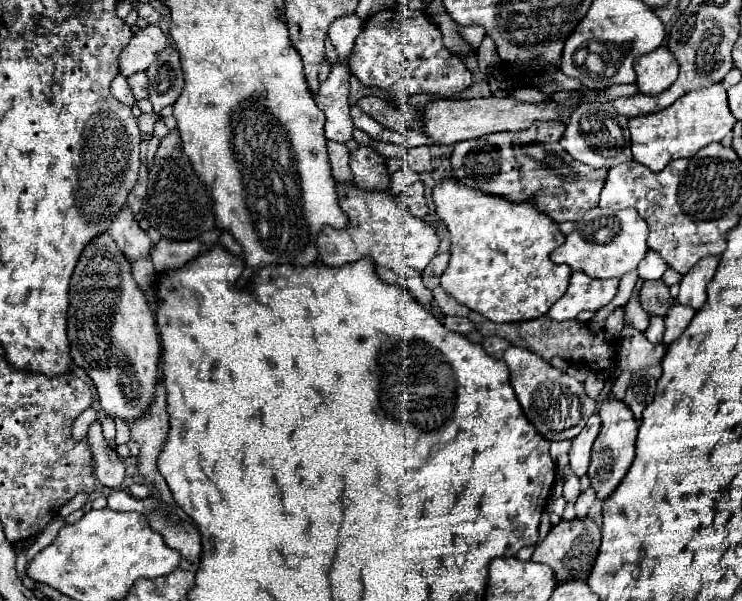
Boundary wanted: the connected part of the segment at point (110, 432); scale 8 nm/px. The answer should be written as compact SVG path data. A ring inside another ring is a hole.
M109 416L109 418L101 420L101 426L103 426L103 436L105 436L107 444L111 448L115 448L115 422L113 422L113 418Z

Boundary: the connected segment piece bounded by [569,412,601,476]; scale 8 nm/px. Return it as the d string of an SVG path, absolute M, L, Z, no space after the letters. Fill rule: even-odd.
M595 412L589 418L587 426L581 430L581 434L577 438L573 438L573 446L571 446L571 452L569 452L569 466L577 476L583 476L589 468L591 448L593 448L597 434L599 434L599 426L601 426L601 418Z

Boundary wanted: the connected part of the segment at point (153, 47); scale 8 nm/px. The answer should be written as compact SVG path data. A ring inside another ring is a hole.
M159 26L139 28L119 56L119 72L123 76L131 76L139 70L147 70L147 66L151 66L151 62L155 62L155 58L167 46L169 38Z

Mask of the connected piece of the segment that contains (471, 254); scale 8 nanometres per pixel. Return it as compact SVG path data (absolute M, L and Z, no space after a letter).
M443 178L433 188L433 202L437 216L447 224L451 234L451 260L441 276L441 286L459 304L465 304L491 322L521 322L547 314L555 300L565 294L571 268L567 264L551 262L551 252L565 242L565 236L561 234L559 224L551 222L547 214L539 214L531 202L507 202L505 198L471 190L471 186L463 186L457 178Z

